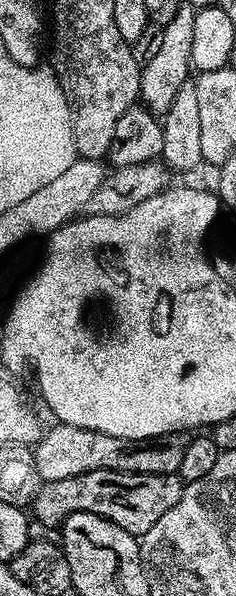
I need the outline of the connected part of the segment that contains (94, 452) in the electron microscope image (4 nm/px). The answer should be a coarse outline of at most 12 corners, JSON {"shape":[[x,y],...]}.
{"shape":[[63,423],[34,446],[41,482],[179,474],[189,438],[131,441]]}

